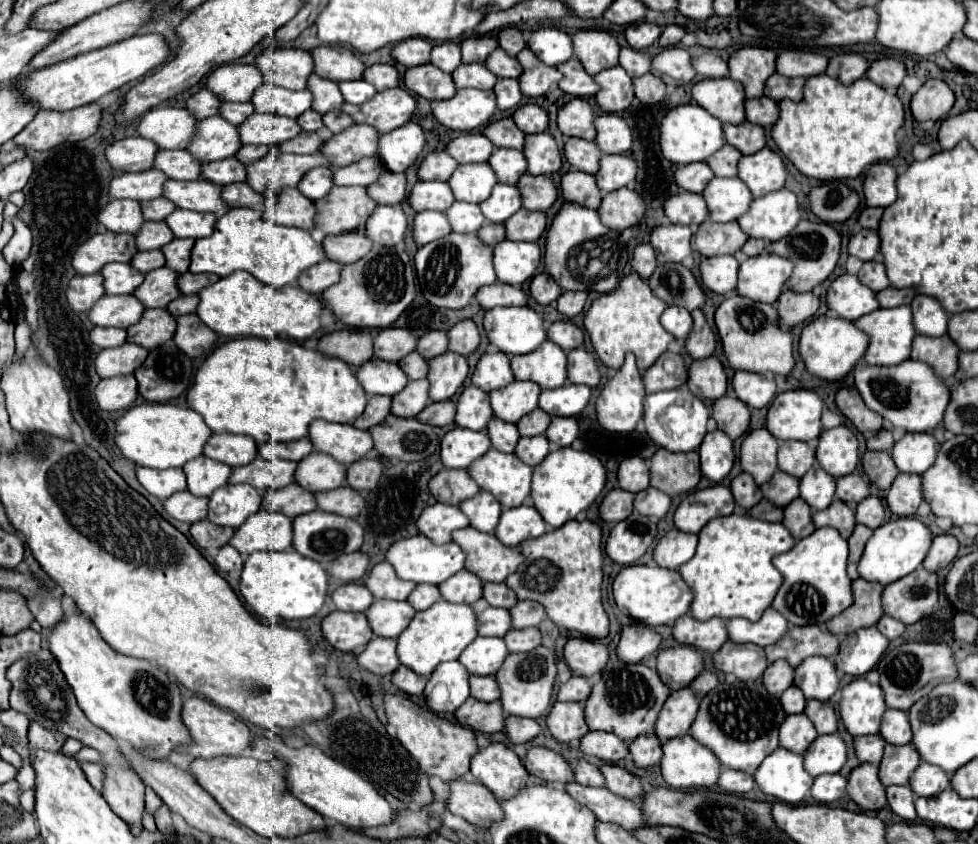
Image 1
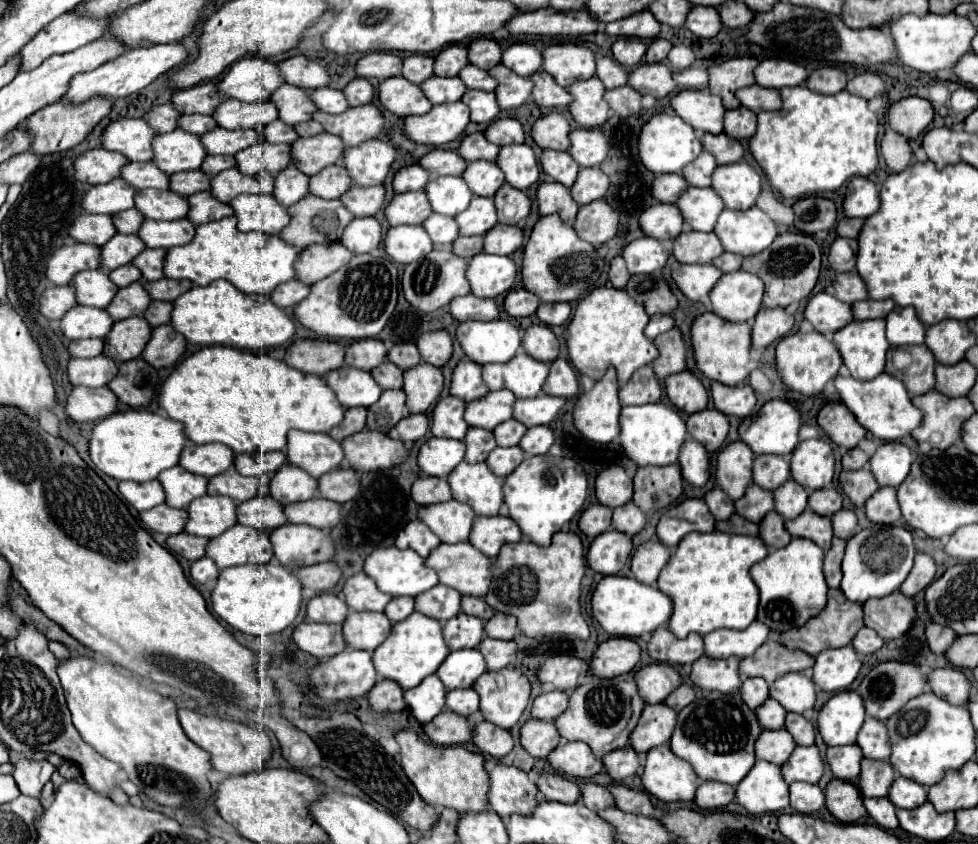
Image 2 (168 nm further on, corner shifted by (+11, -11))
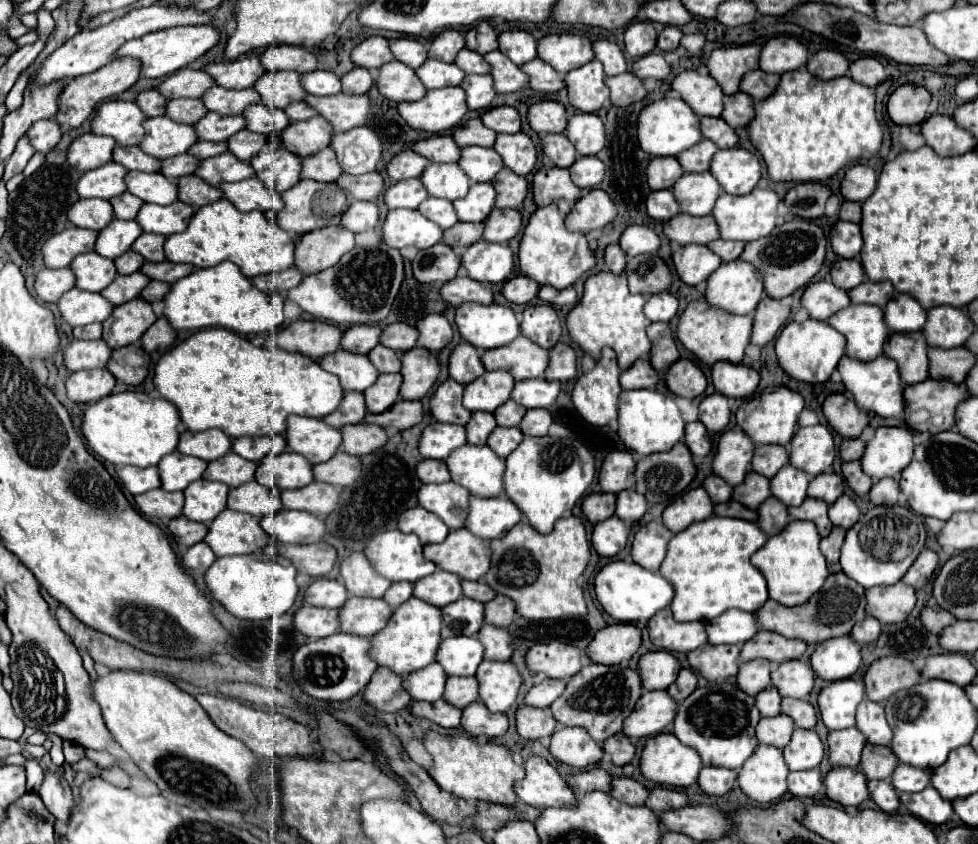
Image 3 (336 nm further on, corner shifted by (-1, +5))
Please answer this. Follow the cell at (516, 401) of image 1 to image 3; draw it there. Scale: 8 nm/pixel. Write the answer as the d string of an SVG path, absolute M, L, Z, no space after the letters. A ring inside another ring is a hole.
M486 372L464 388L464 408L468 408L470 412L494 412L498 406L510 400L514 384L516 380L510 372Z

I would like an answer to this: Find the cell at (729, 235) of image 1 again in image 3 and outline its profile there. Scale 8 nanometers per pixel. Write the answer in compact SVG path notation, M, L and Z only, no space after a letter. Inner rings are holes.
M678 214L664 224L664 234L676 244L710 244L720 238L720 228L714 216L696 218L690 214Z

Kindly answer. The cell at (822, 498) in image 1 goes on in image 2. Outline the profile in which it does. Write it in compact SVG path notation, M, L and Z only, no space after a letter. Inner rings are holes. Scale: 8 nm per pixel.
M786 480L772 494L774 494L774 510L784 520L794 520L808 506L808 492L806 492L806 488L802 488L794 480Z

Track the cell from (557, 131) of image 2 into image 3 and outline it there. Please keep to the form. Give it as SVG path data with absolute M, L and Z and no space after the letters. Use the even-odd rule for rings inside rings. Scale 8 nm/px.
M544 100L528 110L528 122L532 130L538 134L548 134L548 132L562 134L566 132L568 126L568 114L564 104L554 100Z

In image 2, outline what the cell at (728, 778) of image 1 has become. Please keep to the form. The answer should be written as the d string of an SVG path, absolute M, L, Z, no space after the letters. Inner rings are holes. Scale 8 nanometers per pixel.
M700 782L694 802L704 810L716 810L730 804L734 798L734 788L722 782Z

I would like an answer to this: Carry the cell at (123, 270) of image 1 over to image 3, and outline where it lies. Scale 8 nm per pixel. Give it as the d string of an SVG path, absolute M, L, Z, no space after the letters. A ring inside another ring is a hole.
M96 252L76 256L70 268L76 274L78 288L88 292L102 292L118 276L114 260L102 258Z

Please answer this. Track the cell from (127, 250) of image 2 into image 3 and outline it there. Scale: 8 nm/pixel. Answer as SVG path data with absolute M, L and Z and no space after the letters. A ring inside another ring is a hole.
M112 220L96 240L96 252L106 258L118 258L126 250L130 250L132 242L142 234L142 228L136 224L136 220Z

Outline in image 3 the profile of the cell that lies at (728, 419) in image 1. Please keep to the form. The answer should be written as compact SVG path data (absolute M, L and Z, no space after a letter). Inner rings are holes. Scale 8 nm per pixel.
M710 394L700 402L700 422L708 428L708 432L718 434L730 422L730 406L724 394Z

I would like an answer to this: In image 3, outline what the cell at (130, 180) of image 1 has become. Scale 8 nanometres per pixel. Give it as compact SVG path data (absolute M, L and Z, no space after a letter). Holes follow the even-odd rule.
M108 162L102 168L84 172L82 178L78 180L76 192L80 198L104 198L110 200L112 196L120 196L126 192L124 176L128 170L122 164Z

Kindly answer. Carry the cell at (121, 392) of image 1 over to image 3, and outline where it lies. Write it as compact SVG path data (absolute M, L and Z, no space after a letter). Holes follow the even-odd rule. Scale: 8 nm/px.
M106 368L74 372L66 380L68 398L72 402L82 402L82 404L92 404L104 396L110 396L114 386L116 386L116 378Z

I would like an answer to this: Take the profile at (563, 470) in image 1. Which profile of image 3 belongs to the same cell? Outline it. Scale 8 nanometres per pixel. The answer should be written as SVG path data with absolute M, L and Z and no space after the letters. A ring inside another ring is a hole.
M528 436L506 458L504 488L506 488L506 496L522 510L522 514L528 518L532 528L536 528L542 534L548 534L548 532L552 532L554 522L558 518L562 518L564 512L570 512L574 508L574 504L584 496L584 492L590 486L594 474L596 474L594 458L578 440L572 440L572 438L552 438L552 436L542 436L542 438L530 438Z

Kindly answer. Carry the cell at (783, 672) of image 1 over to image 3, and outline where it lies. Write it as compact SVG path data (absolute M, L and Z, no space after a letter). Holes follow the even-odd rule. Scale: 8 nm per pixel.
M752 660L752 662L746 662L740 666L740 672L738 672L738 686L748 692L750 696L756 696L760 694L764 688L770 686L770 668L772 668L772 662L768 660Z

